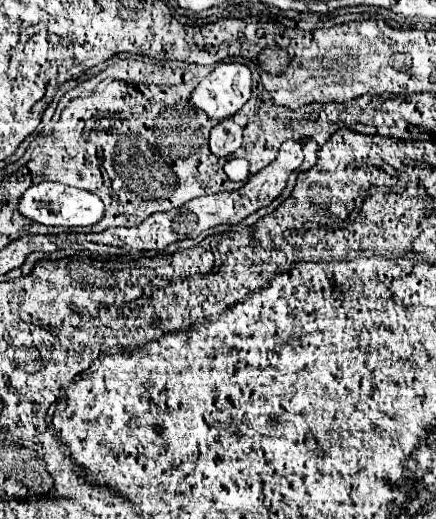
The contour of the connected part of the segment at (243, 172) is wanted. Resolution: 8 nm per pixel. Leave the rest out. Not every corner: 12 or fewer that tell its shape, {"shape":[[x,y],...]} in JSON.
{"shape":[[231,158],[225,172],[235,182],[249,178],[249,164],[243,158]]}

